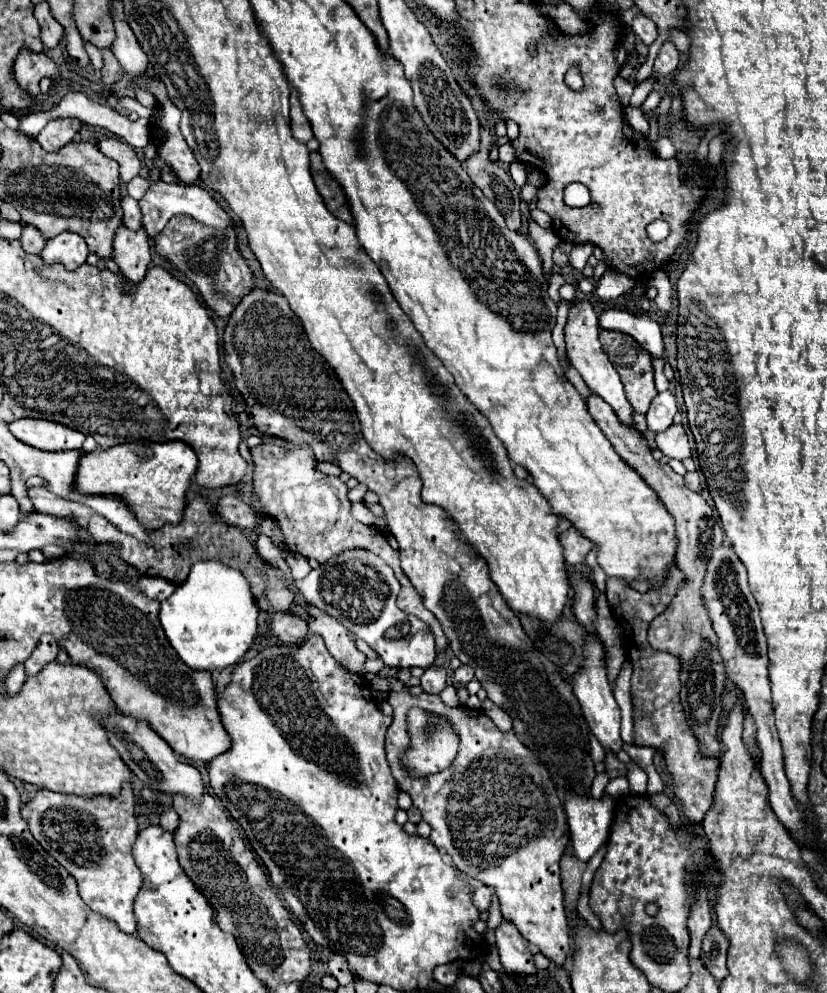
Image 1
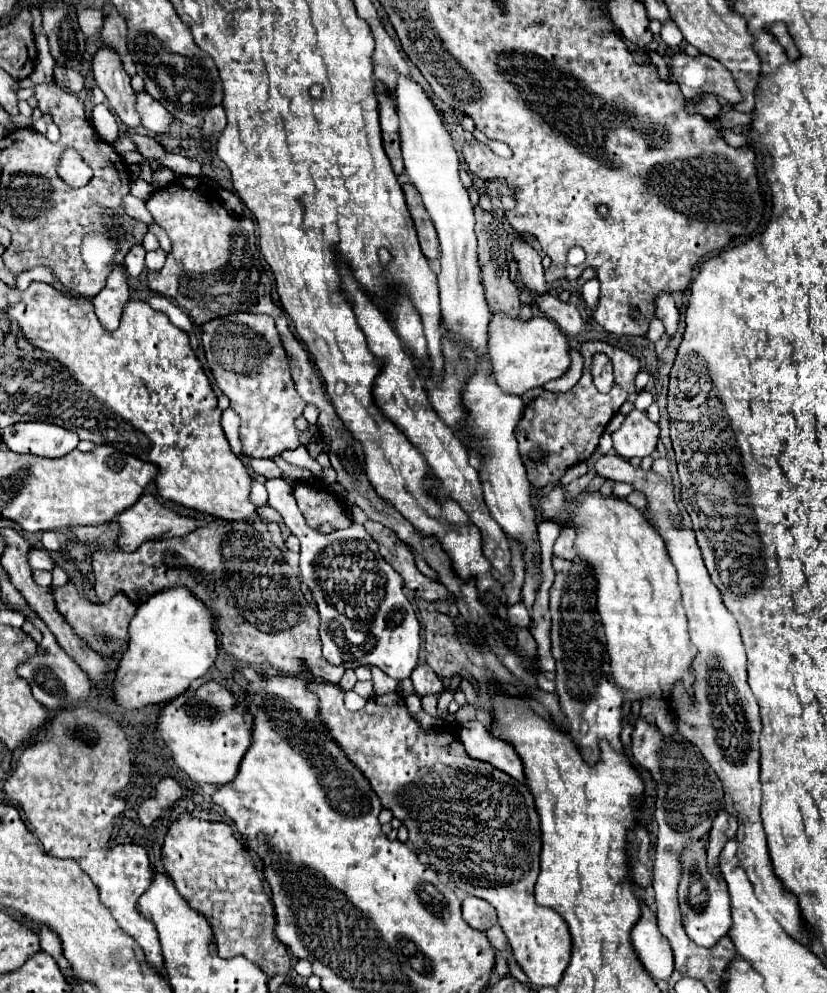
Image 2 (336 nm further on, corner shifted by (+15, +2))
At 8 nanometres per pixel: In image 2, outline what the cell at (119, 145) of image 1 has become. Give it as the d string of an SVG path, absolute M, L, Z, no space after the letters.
M127 194L127 198L123 196L123 208L125 208L125 212L127 212L131 218L135 218L135 220L141 220L141 222L145 222L145 224L151 224L151 222L153 222L149 210L145 208L145 202L141 202L139 198L135 198L135 196L131 196L131 194Z

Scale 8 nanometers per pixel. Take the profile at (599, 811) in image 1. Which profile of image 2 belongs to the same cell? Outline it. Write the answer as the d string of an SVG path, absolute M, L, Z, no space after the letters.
M477 720L463 722L459 726L459 734L461 734L461 742L465 742L465 750L467 750L467 754L471 754L471 758L491 762L495 768L507 772L509 776L513 776L521 782L527 782L521 756L515 752L513 744L509 746L509 742L495 738L489 732L489 728L485 728Z

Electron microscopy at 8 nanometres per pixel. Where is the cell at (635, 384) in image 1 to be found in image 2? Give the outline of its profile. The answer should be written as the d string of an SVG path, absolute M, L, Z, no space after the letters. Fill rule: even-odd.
M599 340L583 342L579 352L585 360L581 380L567 392L543 392L539 398L535 398L531 404L525 406L523 418L519 420L515 428L515 438L519 442L519 454L525 462L529 482L533 482L535 488L555 486L571 466L585 462L595 452L599 436L605 432L609 420L619 412L623 402L635 392L635 376L639 372L639 360L635 356L619 348L613 348L605 342L599 342ZM595 352L607 354L613 362L615 382L609 394L601 394L593 386L589 366L591 366L591 356ZM531 448L541 448L545 456L541 460L531 460L529 458L529 452L533 452Z

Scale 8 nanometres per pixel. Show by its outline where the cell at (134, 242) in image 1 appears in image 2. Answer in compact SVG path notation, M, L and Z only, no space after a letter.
M119 264L111 270L105 288L93 298L95 314L107 330L115 330L119 326L121 312L127 300L129 300L127 270L123 264Z

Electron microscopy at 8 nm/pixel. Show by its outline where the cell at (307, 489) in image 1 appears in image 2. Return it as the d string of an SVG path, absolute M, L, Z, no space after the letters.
M297 484L293 488L293 494L297 498L301 514L313 530L317 530L325 522L331 524L335 530L347 528L349 516L343 504L337 498L333 498L327 490L317 490L309 484Z

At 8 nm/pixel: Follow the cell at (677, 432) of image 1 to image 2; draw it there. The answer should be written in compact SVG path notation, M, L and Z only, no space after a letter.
M633 410L625 422L611 434L613 448L621 458L645 458L657 450L659 426L651 422L645 412Z

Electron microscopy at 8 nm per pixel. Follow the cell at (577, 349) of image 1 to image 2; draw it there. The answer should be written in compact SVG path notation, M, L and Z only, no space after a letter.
M513 242L513 256L519 262L523 284L533 292L533 296L543 298L547 294L547 282L541 266L541 254L527 242Z

